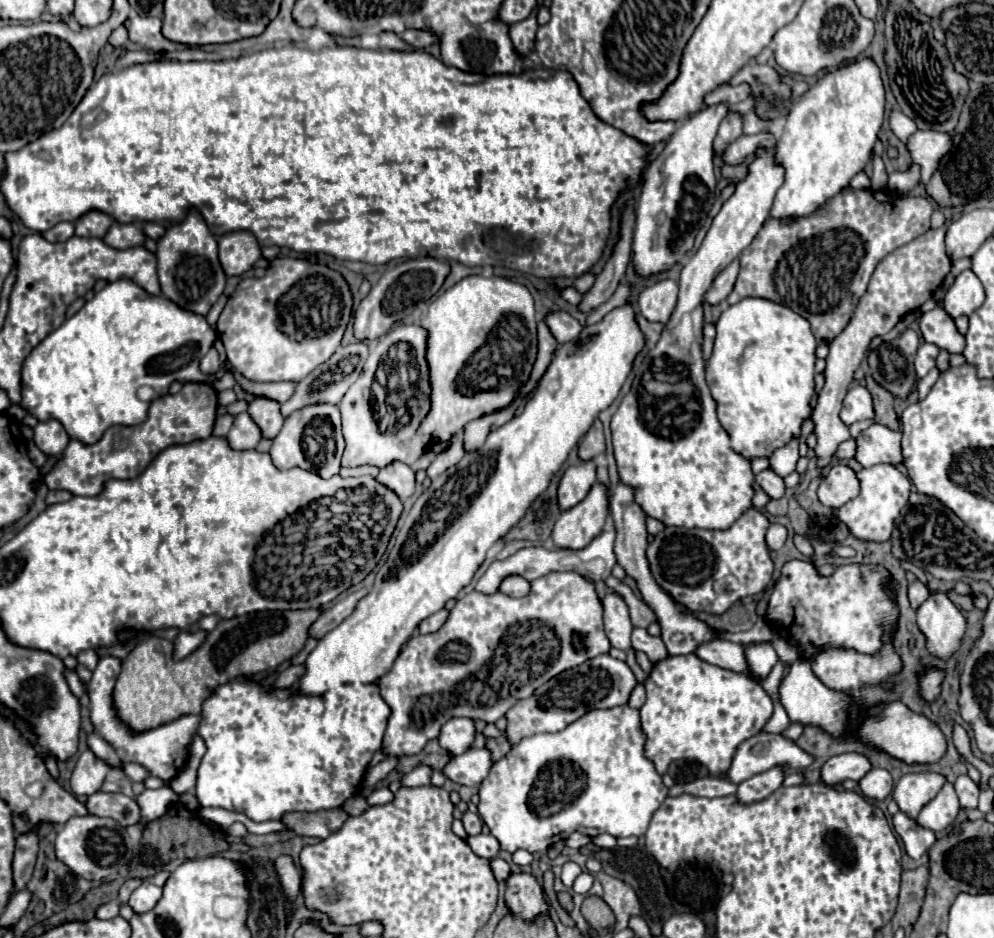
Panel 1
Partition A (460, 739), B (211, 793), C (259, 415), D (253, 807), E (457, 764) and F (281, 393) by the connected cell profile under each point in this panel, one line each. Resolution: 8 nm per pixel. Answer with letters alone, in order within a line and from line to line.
A
B D
C
E
F

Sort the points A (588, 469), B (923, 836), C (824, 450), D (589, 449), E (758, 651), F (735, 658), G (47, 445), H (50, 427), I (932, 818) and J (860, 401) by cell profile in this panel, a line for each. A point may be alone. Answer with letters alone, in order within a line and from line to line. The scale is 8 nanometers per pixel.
A
B
C
D
E
F
G H
I
J

